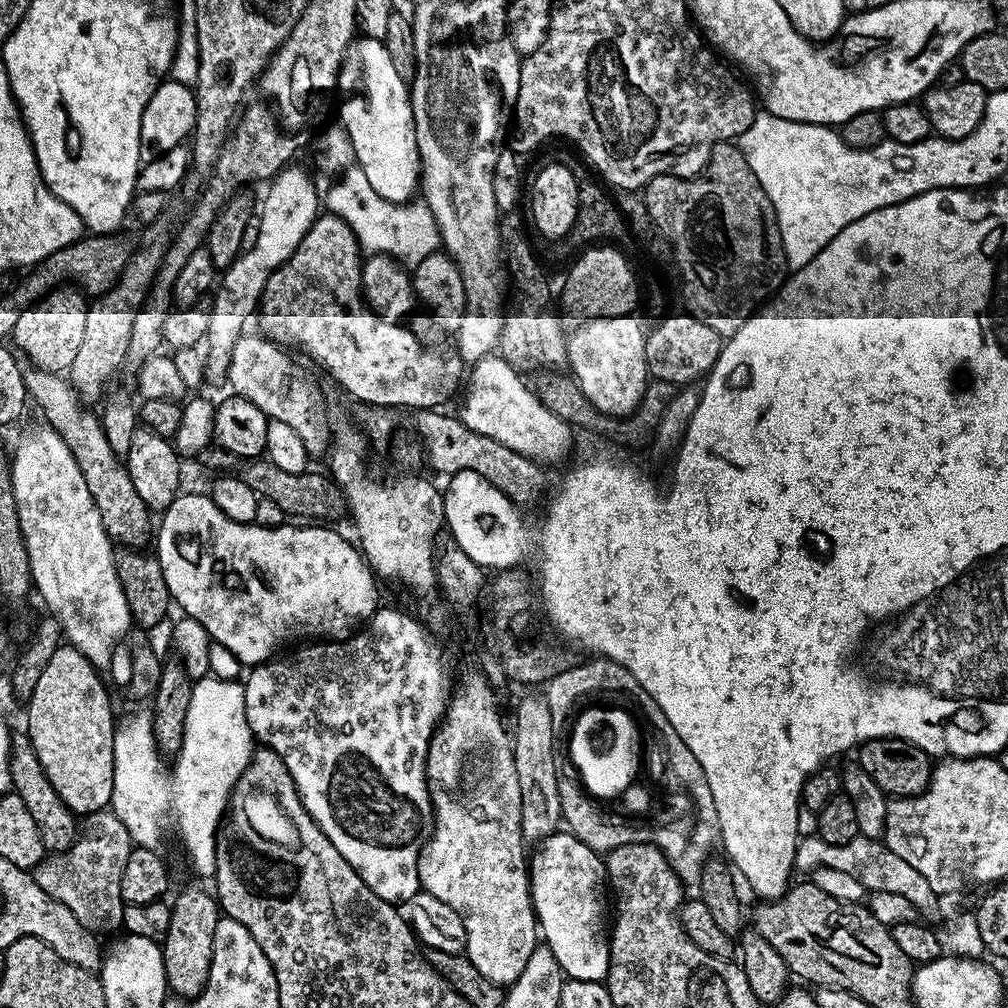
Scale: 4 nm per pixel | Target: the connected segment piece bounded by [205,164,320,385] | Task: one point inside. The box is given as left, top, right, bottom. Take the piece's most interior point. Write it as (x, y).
(290, 207)

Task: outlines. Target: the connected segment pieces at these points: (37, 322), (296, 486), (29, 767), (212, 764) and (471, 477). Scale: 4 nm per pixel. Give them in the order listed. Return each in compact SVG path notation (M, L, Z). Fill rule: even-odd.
M61 286L31 304L18 318L18 322L14 322L11 343L21 353L24 351L28 355L27 359L36 367L47 372L67 373L82 346L82 338L86 338L88 306L85 293L72 286Z
M256 458L248 463L245 463L244 468L240 473L240 479L246 482L246 486L250 486L252 490L256 492L259 499L268 499L271 502L275 502L276 505L287 514L287 517L303 520L302 518L310 518L312 522L336 522L332 520L338 520L343 515L347 515L347 500L344 497L343 492L335 481L329 475L318 474L311 472L311 470L305 470L298 474L290 474L289 471L278 466L267 458Z
M17 731L12 738L12 782L11 791L26 802L26 810L34 817L38 825L38 834L42 838L45 849L49 853L64 852L71 846L78 835L78 816L71 812L58 796L58 790L50 784L50 778L46 778L46 770L42 770L42 762L38 762L38 754L34 750L32 740L27 731ZM77 820L77 824L76 824Z
M209 674L192 685L184 741L174 757L176 765L169 780L152 733L151 715L147 711L136 712L117 727L111 811L132 835L133 845L159 849L169 808L176 819L180 840L192 859L193 870L200 876L211 877L216 870L218 829L231 801L232 788L248 769L253 751L254 737L246 722L243 683L239 679L219 680Z
M459 472L447 482L444 519L451 539L485 570L515 569L524 556L524 520L518 505L476 472Z

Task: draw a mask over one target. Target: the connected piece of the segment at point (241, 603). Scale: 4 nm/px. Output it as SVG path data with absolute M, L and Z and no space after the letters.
M181 494L176 497L176 501L171 506L164 509L159 517L158 531L154 536L154 544L156 540L154 555L160 561L168 593L172 596L175 607L180 607L179 611L183 615L202 622L202 626L206 626L213 641L224 646L226 650L230 650L230 653L234 654L234 658L240 660L241 665L255 666L271 661L279 653L276 651L287 640L300 640L303 636L316 636L312 638L323 638L328 642L343 642L349 639L357 629L367 624L377 608L381 607L380 592L376 589L378 577L372 571L368 561L364 559L363 551L353 541L352 545L346 537L339 536L332 529L335 527L332 526L308 526L312 528L299 528L299 526L301 525L296 522L285 522L276 528L263 528L262 525L255 523L239 524L226 518L226 514L222 514L222 510L218 510L218 506L208 494L204 494L204 496Z

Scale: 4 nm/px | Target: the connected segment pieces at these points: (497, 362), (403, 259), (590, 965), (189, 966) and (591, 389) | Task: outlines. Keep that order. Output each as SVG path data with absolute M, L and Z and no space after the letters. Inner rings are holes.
M500 354L483 356L477 364L471 365L463 393L464 405L458 411L459 420L470 430L492 438L531 460L562 459L572 448L573 429L539 401L525 377L520 377L503 358Z
M353 166L343 173L324 196L324 204L333 215L341 217L354 230L361 251L369 255L393 257L401 265L415 268L439 249L440 231L433 212L423 201L403 204L382 198L366 180L365 172Z
M557 830L544 837L540 848L530 856L530 883L532 904L536 910L539 931L543 943L552 951L558 966L568 980L603 981L610 966L610 940L600 933L600 900L596 897L596 887L602 884L602 860L598 852L579 840L568 830Z
M184 888L176 896L176 901L171 901L170 930L166 930L166 938L162 942L164 949L164 973L168 979L169 989L177 997L195 998L206 986L210 966L212 965L212 947L214 946L214 930L222 918L219 903L211 891L204 888Z
M635 315L608 318L595 326L588 327L592 329L580 328L576 332L577 338L580 340L592 339L593 345L588 344L583 348L580 344L572 344L566 348L566 362L568 366L572 366L570 368L571 375L575 377L578 386L581 387L582 393L586 394L589 402L593 403L606 416L617 418L631 416L639 406L643 392L650 381L646 366L646 342L644 341L646 328L643 328L636 319Z

